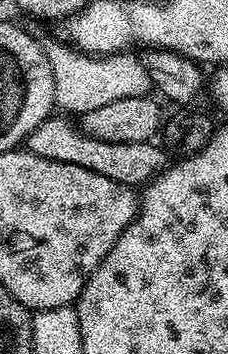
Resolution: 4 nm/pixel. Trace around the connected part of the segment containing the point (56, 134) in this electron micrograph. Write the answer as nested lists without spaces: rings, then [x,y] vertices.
[[[50,116],[26,139],[26,148],[34,156],[49,158],[62,164],[78,164],[82,168],[90,168],[90,172],[98,172],[98,176],[106,176],[106,180],[114,180],[118,184],[126,184],[133,188],[143,187],[152,181],[166,165],[166,150],[155,141],[138,144],[110,144],[110,140],[98,140],[85,134],[79,125],[76,126],[71,117]]]

